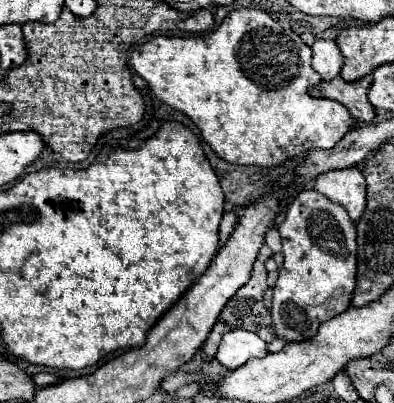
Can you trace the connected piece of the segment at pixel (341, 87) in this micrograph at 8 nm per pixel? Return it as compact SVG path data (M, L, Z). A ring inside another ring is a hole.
M340 77L332 79L332 81L322 81L320 85L316 85L314 89L310 89L312 97L324 97L324 99L334 99L338 103L342 103L354 119L370 123L376 115L372 103L368 101L368 89L372 85L372 77L362 77L360 81L348 83Z

